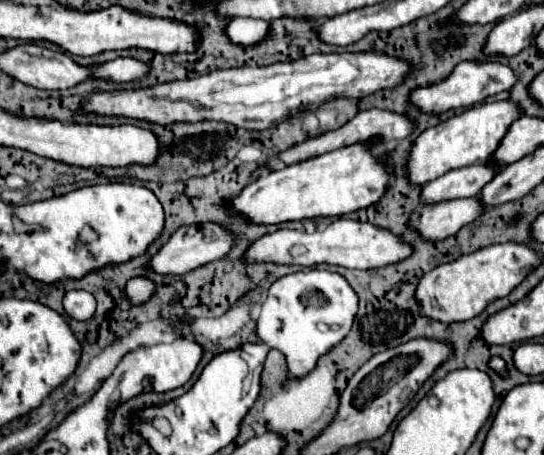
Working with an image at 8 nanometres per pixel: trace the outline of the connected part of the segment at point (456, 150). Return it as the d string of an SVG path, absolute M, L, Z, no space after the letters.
M507 98L507 100L477 104L461 112L459 116L453 116L433 128L427 128L413 142L411 160L409 160L409 180L413 184L427 184L449 170L487 162L493 156L493 152L499 148L501 140L505 138L505 132L509 132L509 124L513 124L513 120L519 120L521 116L523 116L521 106L515 100Z

